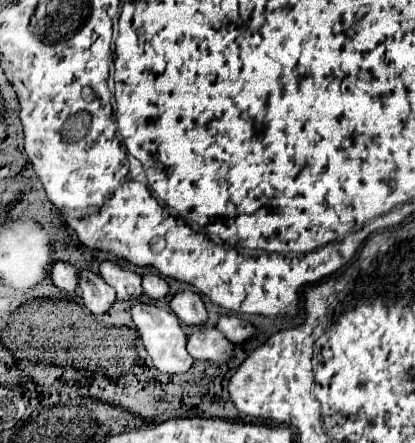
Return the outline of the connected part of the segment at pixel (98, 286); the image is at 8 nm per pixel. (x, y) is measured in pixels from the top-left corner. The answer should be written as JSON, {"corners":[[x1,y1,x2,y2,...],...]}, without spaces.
{"corners":[[91,271,79,273,79,293,81,293,85,307,95,315,107,313,111,309,111,305,115,303,113,287,109,287,101,279,101,275,95,275]]}

